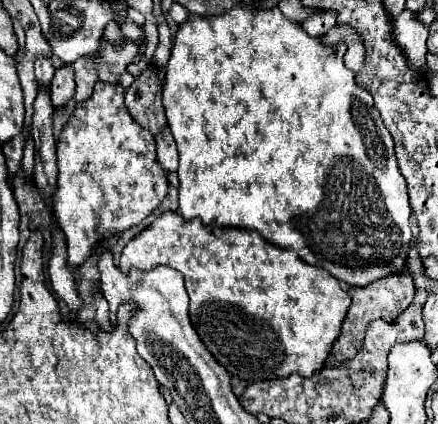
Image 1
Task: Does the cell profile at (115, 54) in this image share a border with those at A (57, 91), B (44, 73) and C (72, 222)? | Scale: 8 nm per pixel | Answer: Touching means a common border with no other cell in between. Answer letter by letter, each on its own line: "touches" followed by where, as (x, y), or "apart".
A: touches (74, 80)
B: apart
C: touches (93, 89)

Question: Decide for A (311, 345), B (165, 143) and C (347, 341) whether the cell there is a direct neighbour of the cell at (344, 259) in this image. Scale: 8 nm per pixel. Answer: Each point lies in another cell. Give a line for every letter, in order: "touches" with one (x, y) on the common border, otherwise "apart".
A: touches (269, 242)
B: touches (175, 144)
C: touches (376, 280)

